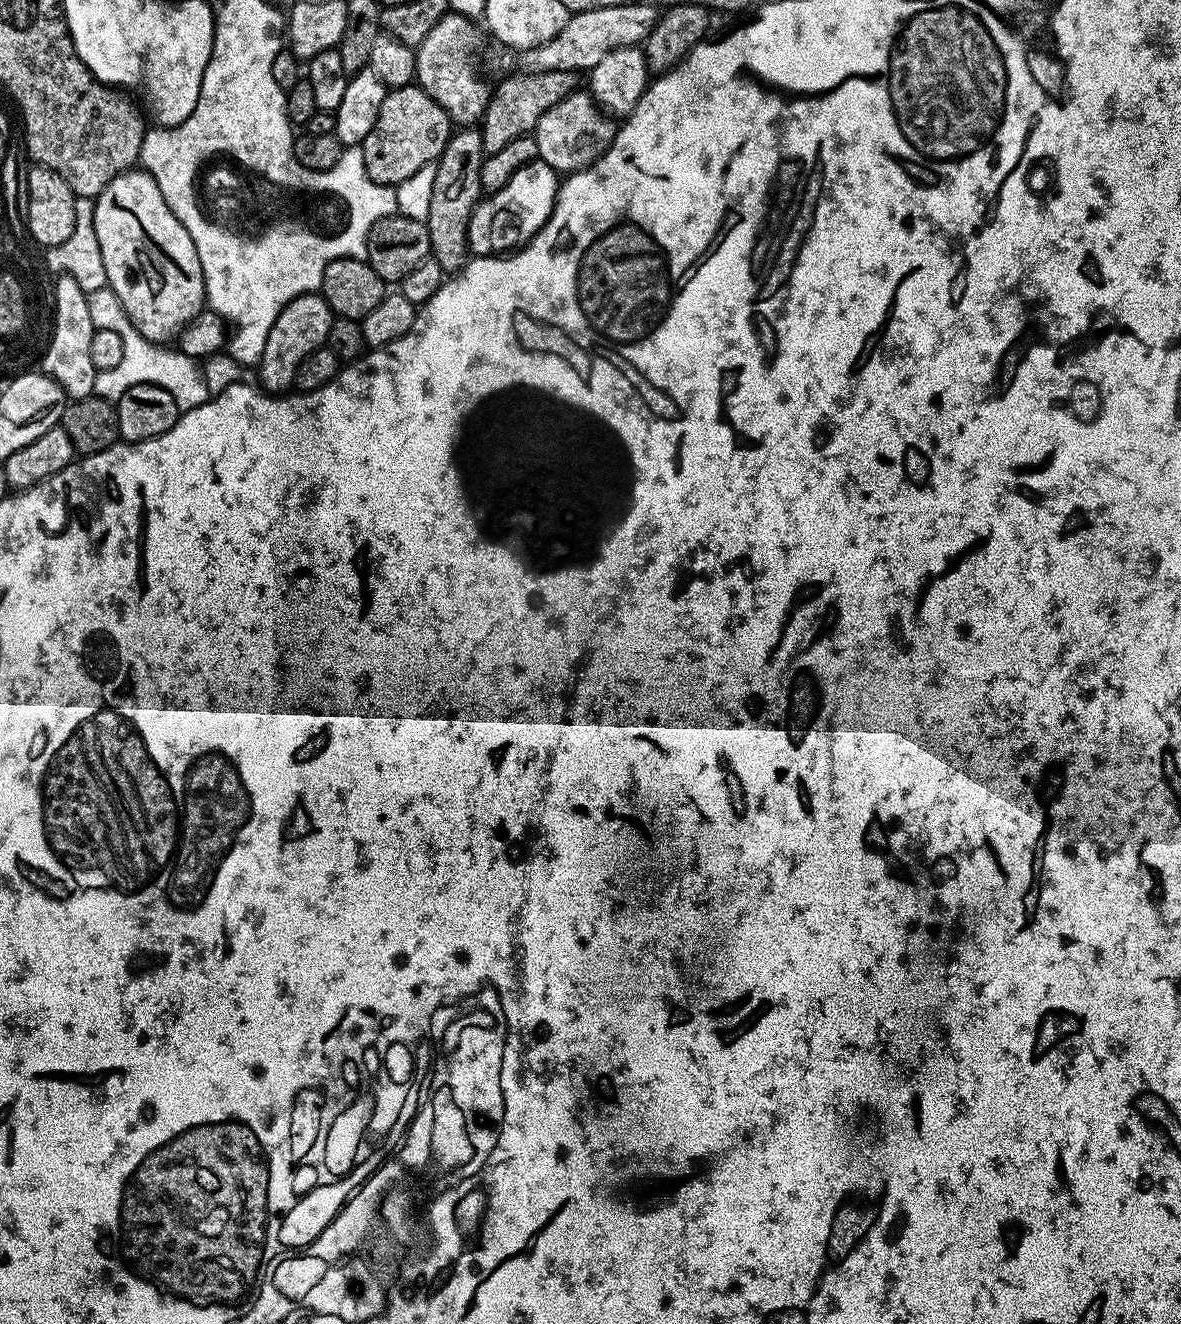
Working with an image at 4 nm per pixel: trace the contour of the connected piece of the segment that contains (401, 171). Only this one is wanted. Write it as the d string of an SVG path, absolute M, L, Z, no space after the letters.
M415 83L393 88L385 95L374 130L366 134L362 145L366 174L376 184L395 186L406 182L406 178L410 178L410 174L418 174L422 166L439 160L453 131L454 125L446 110L442 110L442 106L438 106L438 102L434 102L434 98L430 98Z

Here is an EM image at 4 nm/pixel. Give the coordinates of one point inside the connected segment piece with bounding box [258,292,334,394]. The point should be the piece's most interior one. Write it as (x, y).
(304, 324)

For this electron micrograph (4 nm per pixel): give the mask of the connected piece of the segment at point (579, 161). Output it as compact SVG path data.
M577 90L562 102L554 102L542 118L538 118L535 130L538 142L538 157L557 174L571 174L594 163L597 157L608 149L616 136L617 125L607 120L605 109L598 103L591 91Z

